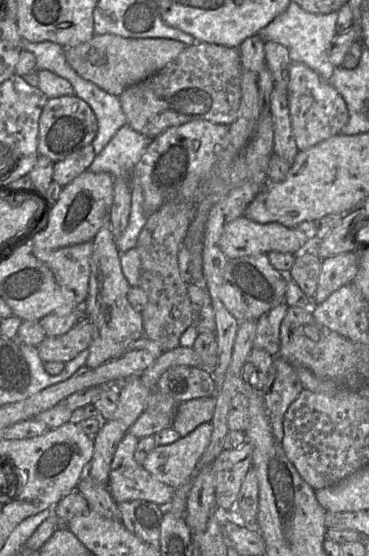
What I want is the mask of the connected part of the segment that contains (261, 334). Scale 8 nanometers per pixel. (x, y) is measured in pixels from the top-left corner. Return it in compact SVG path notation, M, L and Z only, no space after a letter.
M283 302L257 319L253 349L262 349L273 356L279 353L280 325L288 310Z

